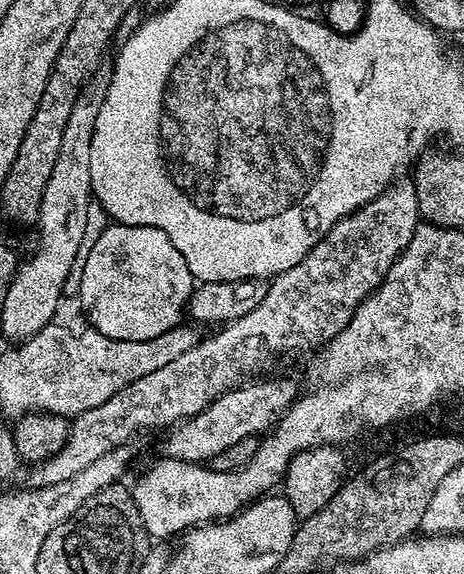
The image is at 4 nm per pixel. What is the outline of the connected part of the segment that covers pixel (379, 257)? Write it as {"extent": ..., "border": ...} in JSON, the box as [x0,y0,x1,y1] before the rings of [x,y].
{"extent":[26,180,421,486],"border":[[[396,180],[373,200],[364,206],[358,206],[352,214],[346,214],[333,228],[329,228],[326,236],[293,268],[281,270],[270,279],[265,300],[253,308],[243,318],[236,318],[224,325],[216,334],[211,334],[200,340],[189,352],[181,352],[177,360],[165,364],[165,368],[157,368],[157,372],[149,372],[149,376],[141,376],[141,380],[133,380],[125,388],[103,404],[89,408],[85,412],[74,415],[71,431],[65,444],[51,458],[36,462],[30,467],[26,485],[48,486],[61,484],[61,480],[69,480],[77,476],[93,460],[105,456],[113,448],[130,443],[134,434],[142,430],[155,430],[158,426],[174,427],[188,418],[193,418],[206,409],[211,402],[217,400],[225,392],[244,385],[248,380],[261,376],[265,370],[271,370],[282,358],[298,352],[302,346],[322,347],[333,336],[337,336],[353,320],[357,308],[374,290],[382,286],[387,278],[389,268],[403,255],[404,248],[413,240],[413,232],[419,226],[421,219],[417,208],[414,181]]]}

